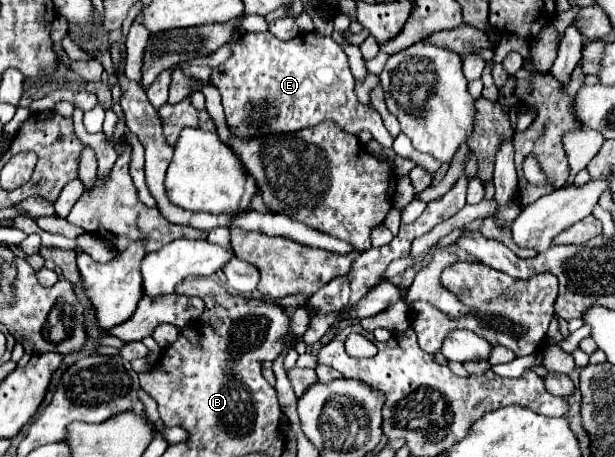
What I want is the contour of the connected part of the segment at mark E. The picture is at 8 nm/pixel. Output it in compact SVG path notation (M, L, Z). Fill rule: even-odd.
M269 32L243 34L235 40L231 58L219 68L213 68L211 82L221 92L227 126L241 138L295 132L331 120L353 136L363 130L371 132L383 148L391 148L393 144L393 136L385 128L381 114L373 106L363 106L357 100L347 54L329 36L311 32L291 40L279 40Z

